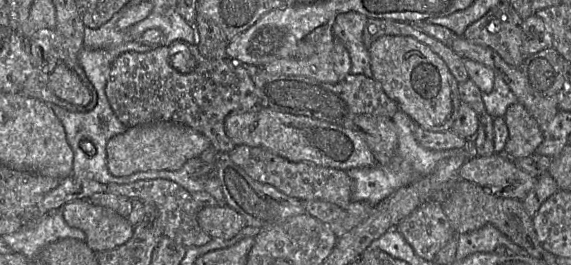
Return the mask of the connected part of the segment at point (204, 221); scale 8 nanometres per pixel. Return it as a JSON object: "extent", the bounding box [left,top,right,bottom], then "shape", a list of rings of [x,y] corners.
{"extent":[197,205,247,240],"shape":[[[226,205],[201,208],[197,219],[212,240],[229,240],[247,226],[243,216]]]}

